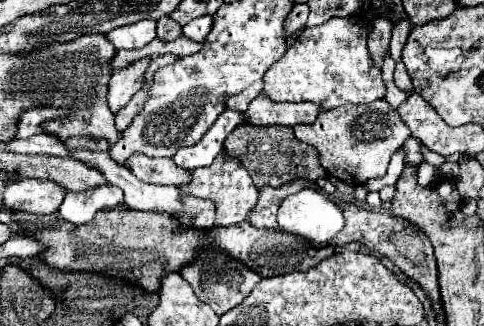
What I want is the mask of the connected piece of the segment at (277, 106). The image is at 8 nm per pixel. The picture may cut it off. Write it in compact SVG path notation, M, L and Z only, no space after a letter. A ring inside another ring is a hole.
M255 97L255 101L245 111L245 121L253 125L299 125L313 123L317 119L317 105L313 103L271 103L267 97Z

